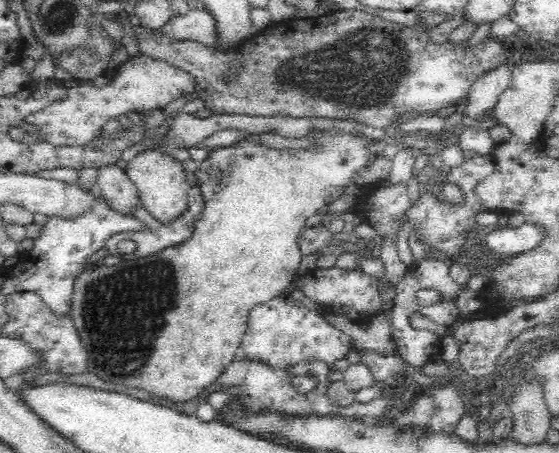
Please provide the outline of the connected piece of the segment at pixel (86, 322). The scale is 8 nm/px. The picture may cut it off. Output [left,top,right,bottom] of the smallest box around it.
[69,132,367,402]

